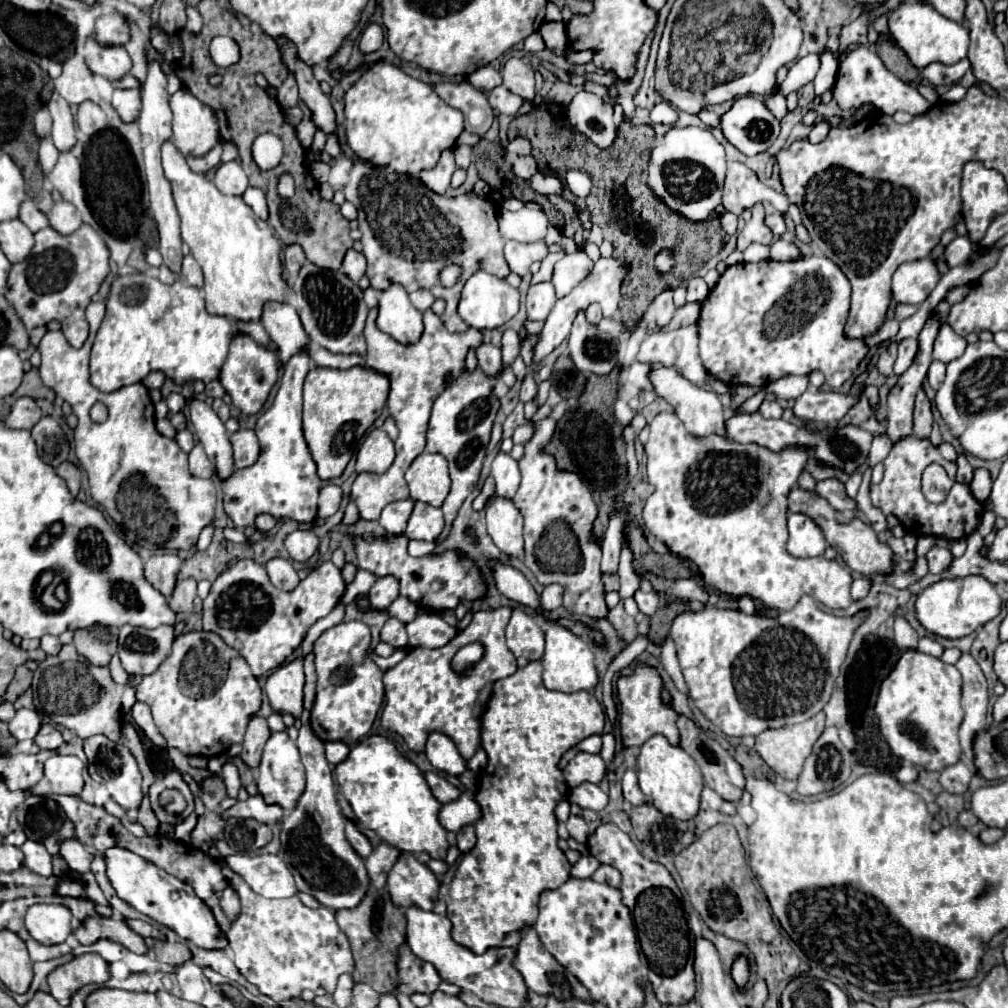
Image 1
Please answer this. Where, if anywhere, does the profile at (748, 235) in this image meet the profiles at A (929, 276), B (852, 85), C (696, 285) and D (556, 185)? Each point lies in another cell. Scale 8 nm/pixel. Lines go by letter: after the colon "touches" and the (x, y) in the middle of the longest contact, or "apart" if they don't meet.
A: apart
B: apart
C: apart
D: apart

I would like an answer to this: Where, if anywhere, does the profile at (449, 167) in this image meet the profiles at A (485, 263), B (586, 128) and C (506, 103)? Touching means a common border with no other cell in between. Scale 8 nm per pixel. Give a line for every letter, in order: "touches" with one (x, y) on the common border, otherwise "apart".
A: touches (430, 188)
B: apart
C: apart

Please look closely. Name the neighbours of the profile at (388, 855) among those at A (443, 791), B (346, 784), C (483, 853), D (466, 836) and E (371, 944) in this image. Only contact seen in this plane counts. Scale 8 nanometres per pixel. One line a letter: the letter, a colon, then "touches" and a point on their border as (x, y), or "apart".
A: apart
B: touches (391, 845)
C: apart
D: apart
E: touches (376, 887)

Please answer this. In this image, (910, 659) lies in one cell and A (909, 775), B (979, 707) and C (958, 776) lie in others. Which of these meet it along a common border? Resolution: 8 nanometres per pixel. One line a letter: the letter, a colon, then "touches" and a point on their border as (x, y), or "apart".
A: touches (911, 762)
B: touches (962, 710)
C: touches (949, 765)

